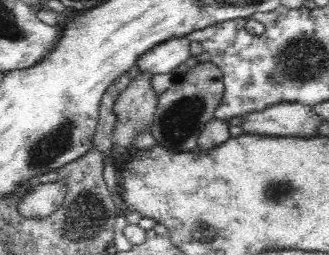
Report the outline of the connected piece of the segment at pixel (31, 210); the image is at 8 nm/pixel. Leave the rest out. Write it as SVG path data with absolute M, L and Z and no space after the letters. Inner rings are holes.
M58 181L32 186L19 204L20 213L26 217L46 217L63 204L66 184Z

